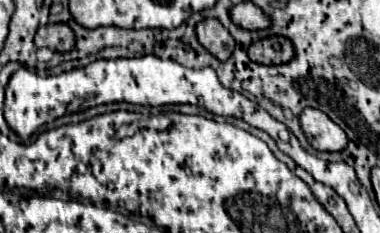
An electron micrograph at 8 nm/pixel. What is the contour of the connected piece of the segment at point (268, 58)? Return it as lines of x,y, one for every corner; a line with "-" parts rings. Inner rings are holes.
264,37
250,45
248,57
264,65
282,65
294,57
294,49
286,37

